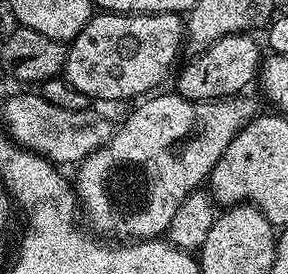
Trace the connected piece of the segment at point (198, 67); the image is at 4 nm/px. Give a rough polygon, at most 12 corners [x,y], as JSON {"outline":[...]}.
{"outline":[[250,33],[220,37],[183,62],[177,94],[228,99],[255,82]]}

